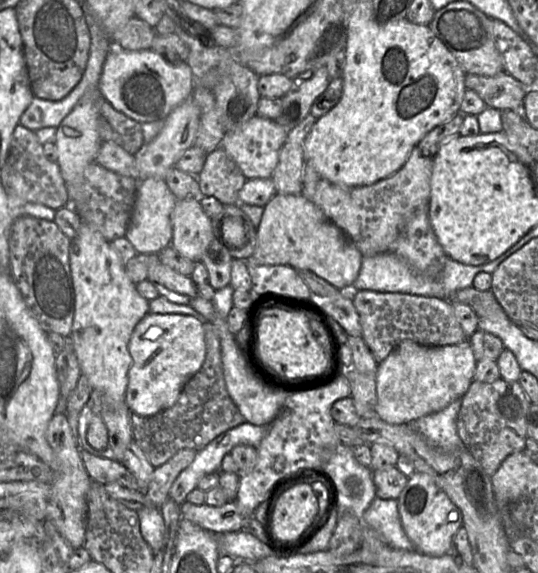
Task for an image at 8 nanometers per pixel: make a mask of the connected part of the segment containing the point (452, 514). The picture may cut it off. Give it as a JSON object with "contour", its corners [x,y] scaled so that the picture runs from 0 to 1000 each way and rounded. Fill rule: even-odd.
{"contour":[[[773,822],[738,869],[749,923],[773,962],[801,972],[835,965],[840,942],[861,916],[855,888],[794,825]]]}

